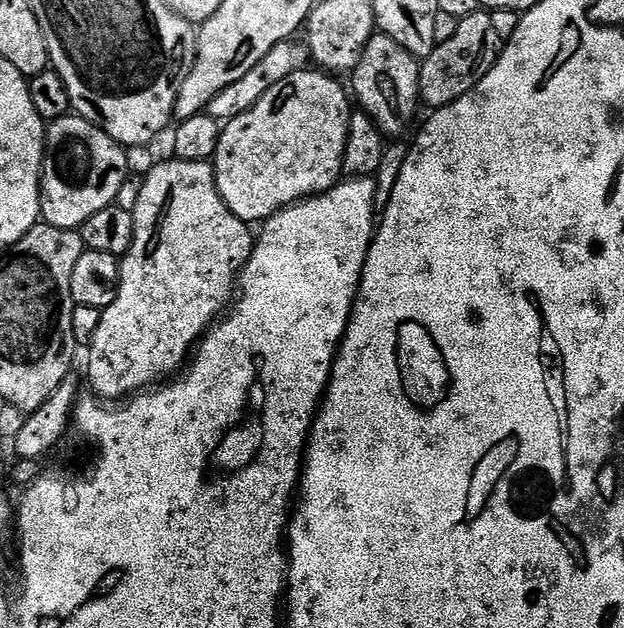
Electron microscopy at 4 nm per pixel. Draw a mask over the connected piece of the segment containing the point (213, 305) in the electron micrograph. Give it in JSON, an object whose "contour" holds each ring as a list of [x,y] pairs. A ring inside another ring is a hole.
{"contour":[[[173,157],[172,162],[160,162],[144,178],[144,187],[136,198],[136,206],[132,210],[134,216],[134,240],[130,252],[120,262],[120,287],[114,304],[100,311],[100,323],[92,333],[88,350],[88,382],[92,385],[91,393],[101,400],[123,400],[137,392],[147,391],[165,380],[171,379],[189,361],[194,347],[208,333],[208,329],[225,313],[226,307],[233,301],[234,291],[238,286],[238,275],[243,271],[252,255],[254,234],[251,234],[249,223],[242,221],[222,200],[216,187],[216,171],[211,161],[187,162]]]}

